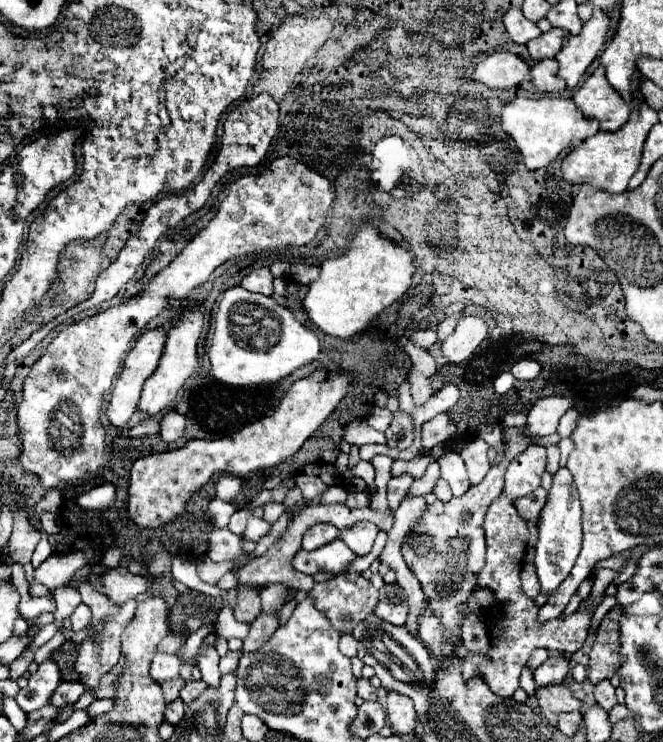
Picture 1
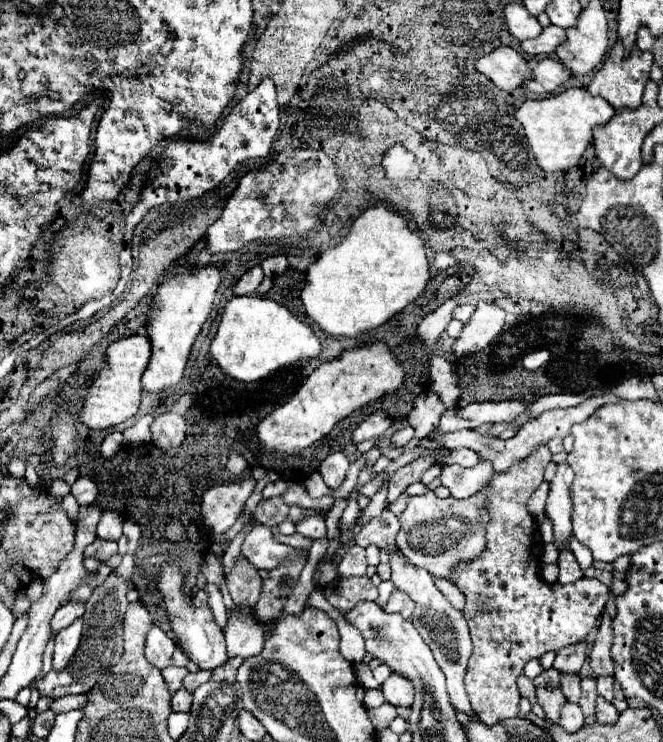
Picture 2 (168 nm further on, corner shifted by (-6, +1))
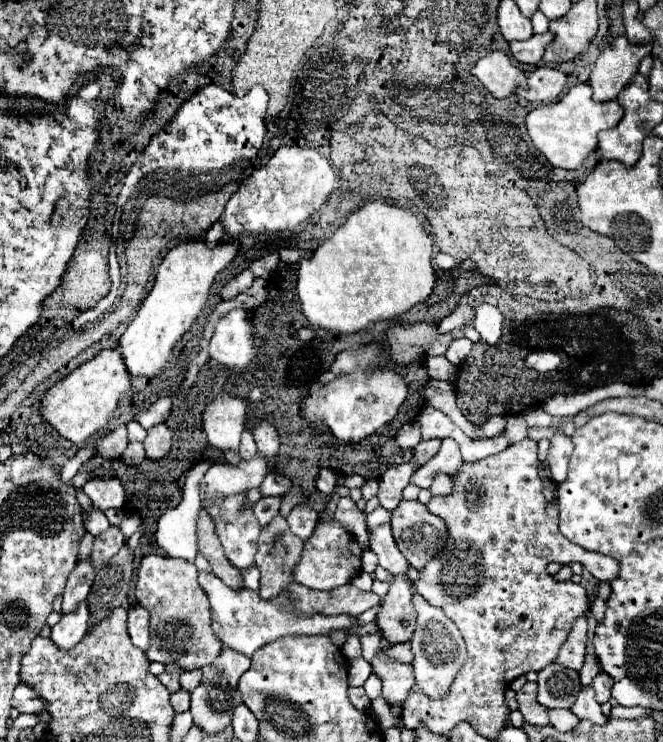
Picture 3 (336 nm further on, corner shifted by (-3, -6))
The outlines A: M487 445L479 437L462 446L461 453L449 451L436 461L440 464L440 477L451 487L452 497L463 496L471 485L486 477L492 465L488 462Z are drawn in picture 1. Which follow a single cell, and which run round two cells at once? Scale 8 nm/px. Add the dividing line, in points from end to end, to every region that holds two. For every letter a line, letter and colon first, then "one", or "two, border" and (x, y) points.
A: two, border (460, 454), (467, 477), (472, 484)

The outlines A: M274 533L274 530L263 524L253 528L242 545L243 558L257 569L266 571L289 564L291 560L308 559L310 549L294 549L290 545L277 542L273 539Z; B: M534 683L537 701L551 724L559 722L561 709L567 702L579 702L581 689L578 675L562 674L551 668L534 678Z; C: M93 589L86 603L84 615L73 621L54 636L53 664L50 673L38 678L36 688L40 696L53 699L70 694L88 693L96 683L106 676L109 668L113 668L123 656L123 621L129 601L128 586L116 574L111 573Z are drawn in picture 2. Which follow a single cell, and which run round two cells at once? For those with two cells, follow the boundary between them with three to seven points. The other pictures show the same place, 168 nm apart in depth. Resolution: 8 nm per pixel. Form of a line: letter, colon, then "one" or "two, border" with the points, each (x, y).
A: one
B: two, border (561, 673), (559, 684), (562, 694), (567, 701)
C: two, border (82, 617), (83, 628), (76, 650), (61, 670), (52, 671)

